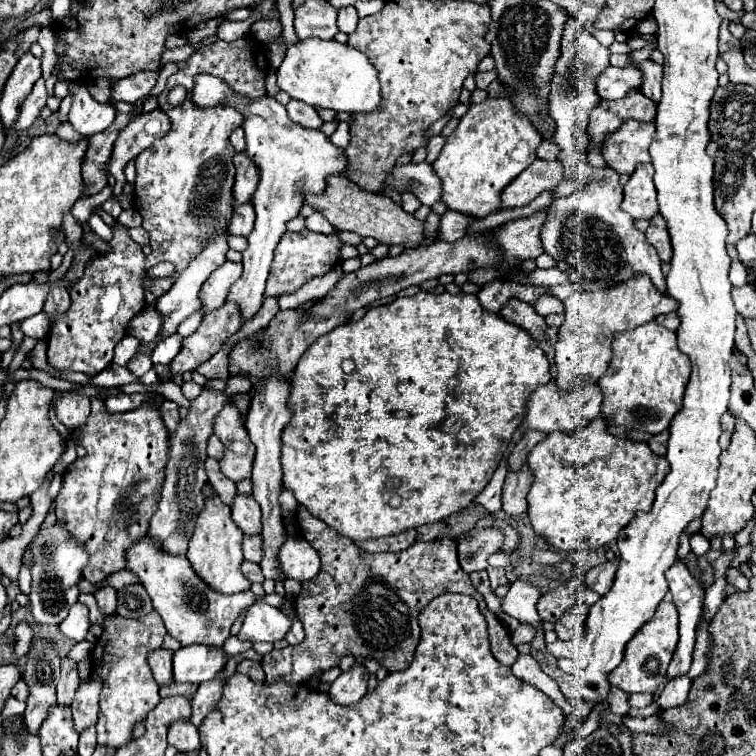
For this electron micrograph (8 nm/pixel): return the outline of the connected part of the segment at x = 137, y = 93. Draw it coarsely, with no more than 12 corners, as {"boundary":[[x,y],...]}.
{"boundary":[[134,73],[114,83],[112,101],[150,95],[158,73]]}

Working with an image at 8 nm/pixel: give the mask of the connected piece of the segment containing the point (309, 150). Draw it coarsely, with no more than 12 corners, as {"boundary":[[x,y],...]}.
{"boundary":[[196,75],[196,107],[236,107],[260,169],[256,225],[228,301],[250,319],[304,193],[344,175],[346,155],[264,95]]}

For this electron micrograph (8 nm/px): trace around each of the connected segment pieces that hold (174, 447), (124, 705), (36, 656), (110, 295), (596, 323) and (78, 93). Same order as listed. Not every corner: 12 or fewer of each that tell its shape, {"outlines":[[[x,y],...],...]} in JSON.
{"outlines":[[[202,387],[170,435],[162,503],[148,537],[186,555],[198,513],[206,443],[224,407]],[[156,611],[108,615],[92,651],[96,741],[128,745],[158,701]],[[36,641],[24,663],[26,729],[38,735],[56,703],[60,657]],[[124,225],[48,333],[48,363],[104,371],[144,309],[146,255]],[[644,273],[564,305],[556,381],[594,381],[620,329],[678,309]],[[70,83],[68,123],[84,137],[108,129],[114,105]]]}

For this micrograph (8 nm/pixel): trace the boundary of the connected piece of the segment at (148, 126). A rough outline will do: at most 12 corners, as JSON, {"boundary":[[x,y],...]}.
{"boundary":[[160,109],[140,113],[114,143],[108,169],[122,209],[126,163],[170,131]]}

